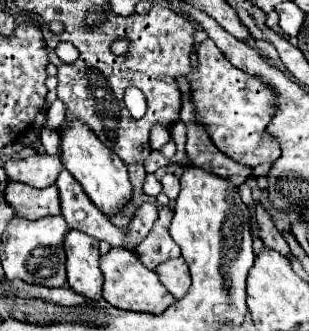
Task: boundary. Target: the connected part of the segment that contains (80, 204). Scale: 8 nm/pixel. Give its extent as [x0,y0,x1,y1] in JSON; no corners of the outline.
[56,169,158,249]

